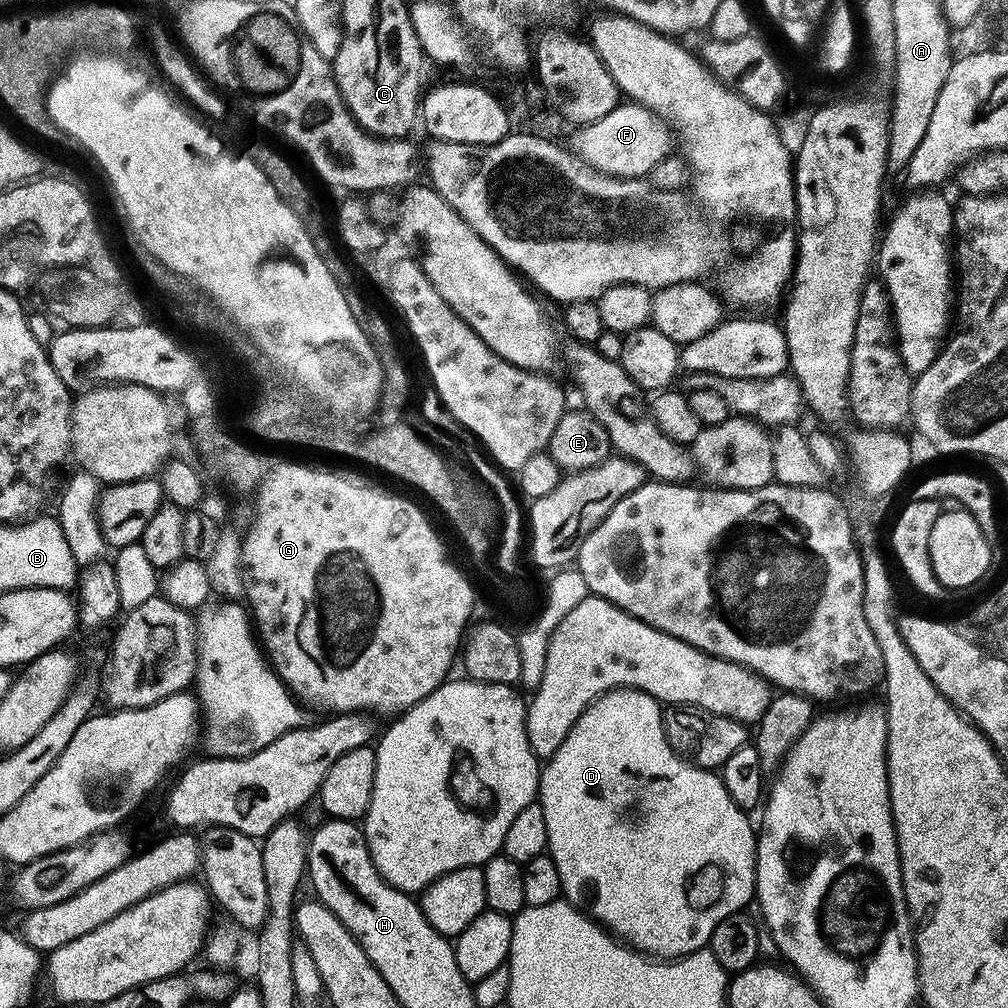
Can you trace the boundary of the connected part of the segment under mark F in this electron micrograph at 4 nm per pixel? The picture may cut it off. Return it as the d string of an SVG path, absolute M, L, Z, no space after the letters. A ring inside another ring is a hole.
M622 102L598 122L579 127L573 138L575 155L592 171L620 179L643 179L672 147L672 134L666 123L648 108L635 102Z

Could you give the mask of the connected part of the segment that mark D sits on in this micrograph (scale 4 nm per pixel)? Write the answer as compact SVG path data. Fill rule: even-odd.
M614 688L610 692L603 692L596 698L596 701L588 707L578 718L578 722L574 722L572 729L566 734L566 738L562 742L562 746L558 746L558 750L554 755L547 757L546 763L543 765L540 773L540 790L538 793L538 803L542 806L542 814L546 814L546 834L548 835L547 855L552 857L554 866L558 866L558 878L560 879L560 891L563 899L568 903L589 913L597 924L604 925L617 940L623 942L627 947L649 957L649 958L679 958L688 956L692 952L696 952L699 948L708 947L708 939L714 934L714 926L718 926L718 922L722 922L722 918L730 918L736 912L744 912L747 904L753 903L756 894L756 837L758 835L754 824L748 821L749 813L743 808L737 808L736 804L730 798L730 794L726 790L723 780L715 771L699 768L693 764L688 764L677 754L676 749L668 745L668 733L666 731L666 716L663 716L662 705L659 700L655 700L650 694L646 694L637 688Z

